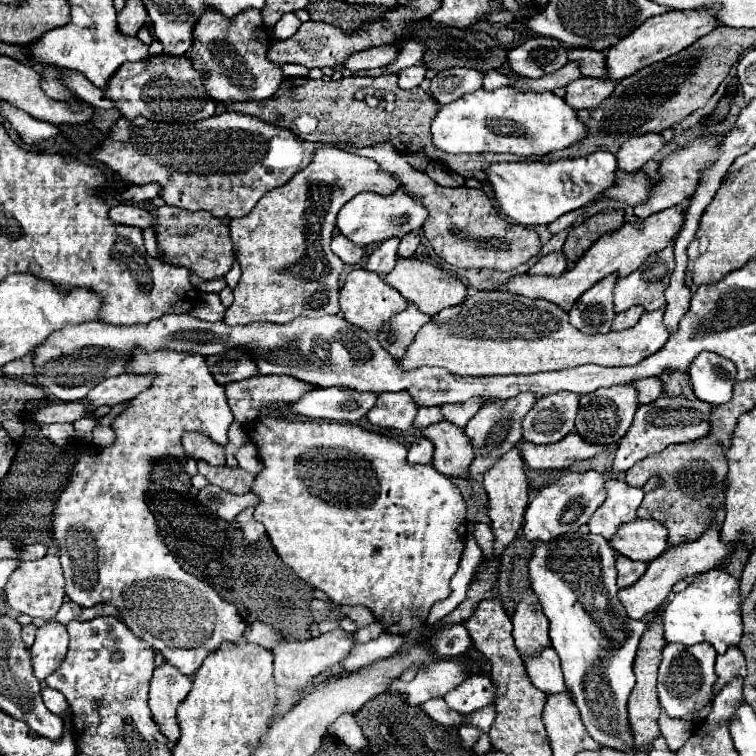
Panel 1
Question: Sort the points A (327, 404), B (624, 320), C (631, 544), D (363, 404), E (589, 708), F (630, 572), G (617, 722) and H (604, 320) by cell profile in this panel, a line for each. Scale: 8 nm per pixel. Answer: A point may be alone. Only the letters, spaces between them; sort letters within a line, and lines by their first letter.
A D
B
C
E G
F
H

